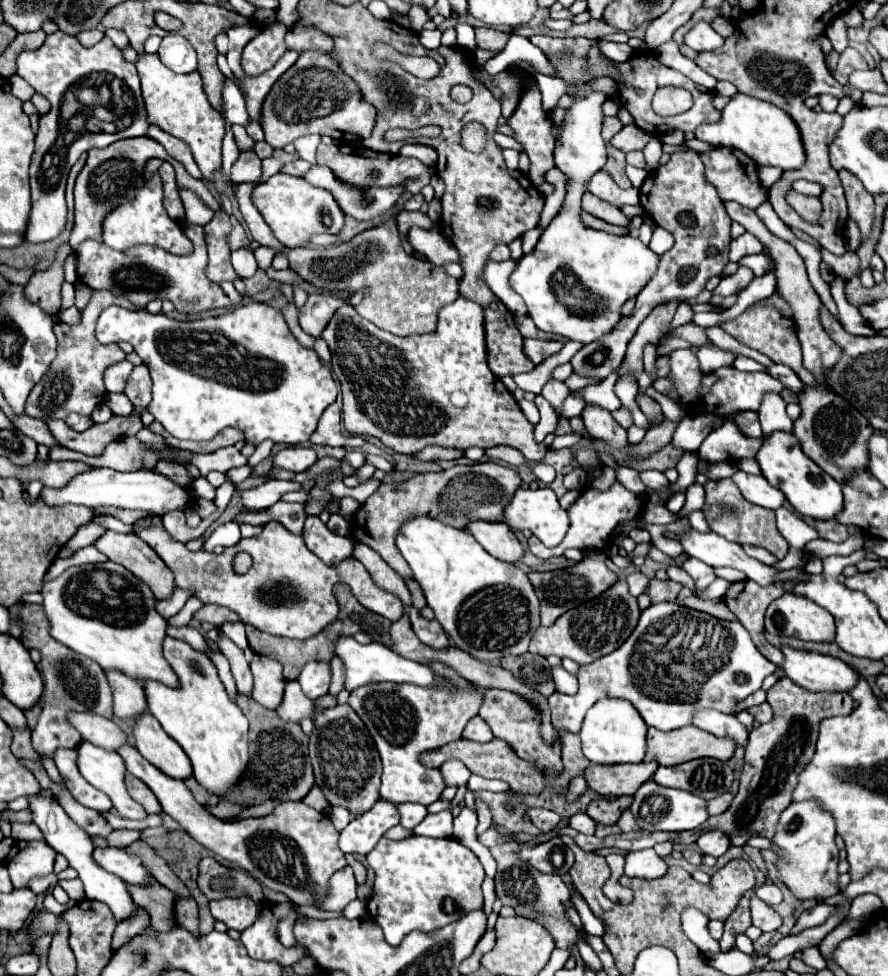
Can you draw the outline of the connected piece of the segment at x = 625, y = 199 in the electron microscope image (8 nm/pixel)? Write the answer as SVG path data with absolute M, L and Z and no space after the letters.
M598 171L598 173L594 173L594 177L590 177L588 191L594 193L596 197L600 197L602 201L618 207L618 209L622 205L640 205L640 199L638 199L640 193L620 189L606 171Z

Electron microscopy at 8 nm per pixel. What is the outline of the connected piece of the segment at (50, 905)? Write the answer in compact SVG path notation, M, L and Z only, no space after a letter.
M46 893L46 895L44 896L43 903L44 903L44 907L46 909L48 909L49 911L51 911L52 913L54 913L56 915L59 915L66 909L76 905L76 901L74 901L72 899L69 900L69 904L61 905L54 899L54 897L52 896L51 893Z

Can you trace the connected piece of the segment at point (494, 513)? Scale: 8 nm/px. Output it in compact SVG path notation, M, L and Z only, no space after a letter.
M494 461L474 463L474 465L454 465L438 473L420 473L402 483L380 485L368 501L352 517L354 539L366 543L382 555L382 559L402 577L410 577L410 567L396 549L396 535L400 525L414 515L430 515L446 525L464 529L470 521L502 521L502 513L514 497L514 491L520 487L520 477L514 469L504 467Z

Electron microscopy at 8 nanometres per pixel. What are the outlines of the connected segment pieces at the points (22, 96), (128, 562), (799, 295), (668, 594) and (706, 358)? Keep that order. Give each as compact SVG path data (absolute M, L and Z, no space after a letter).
M12 75L10 77L10 83L12 83L12 93L14 93L14 97L18 97L20 101L30 101L32 99L32 95L36 93L22 77L18 77L18 75Z
M106 531L94 547L110 561L124 565L130 573L140 577L158 599L168 599L172 595L176 587L172 571L138 535Z
M730 201L730 203L726 203L726 213L730 215L732 221L738 221L748 233L758 237L758 241L768 249L770 257L774 259L774 263L776 263L776 291L788 301L788 305L792 309L792 317L794 317L796 329L798 329L798 339L800 339L802 353L804 353L804 367L808 371L812 371L820 379L838 361L842 349L834 341L830 341L830 337L826 335L824 327L818 321L818 309L822 307L822 301L820 301L820 297L816 295L816 291L812 289L812 285L808 281L802 257L798 255L798 251L790 243L786 243L784 239L772 235L766 229L766 225L762 221L758 221L758 215L752 209L742 207L742 205Z
M652 579L650 589L648 589L648 595L652 597L652 603L676 601L680 589L682 589L682 585L676 583L676 581L658 581L658 579Z
M710 343L710 345L702 345L698 349L698 361L700 361L700 367L704 373L712 373L724 365L732 365L736 355L732 351L726 351L726 349L720 349L718 345Z

